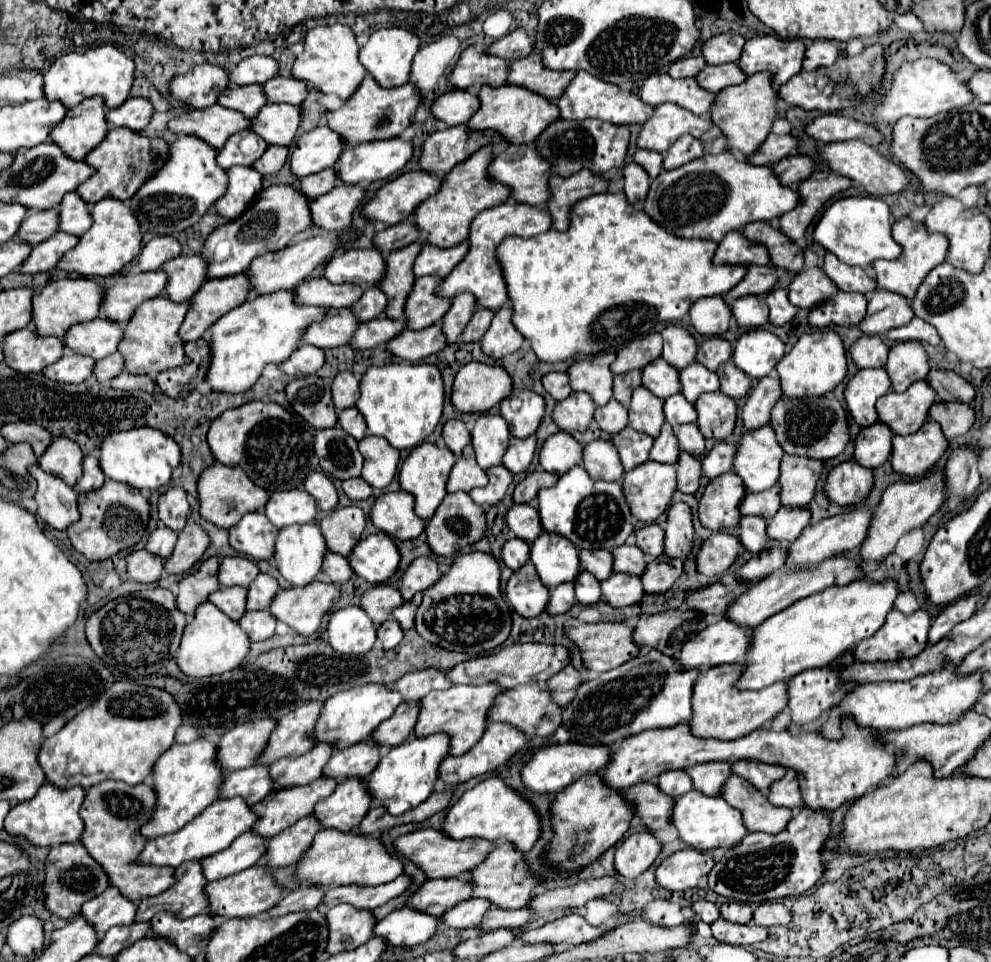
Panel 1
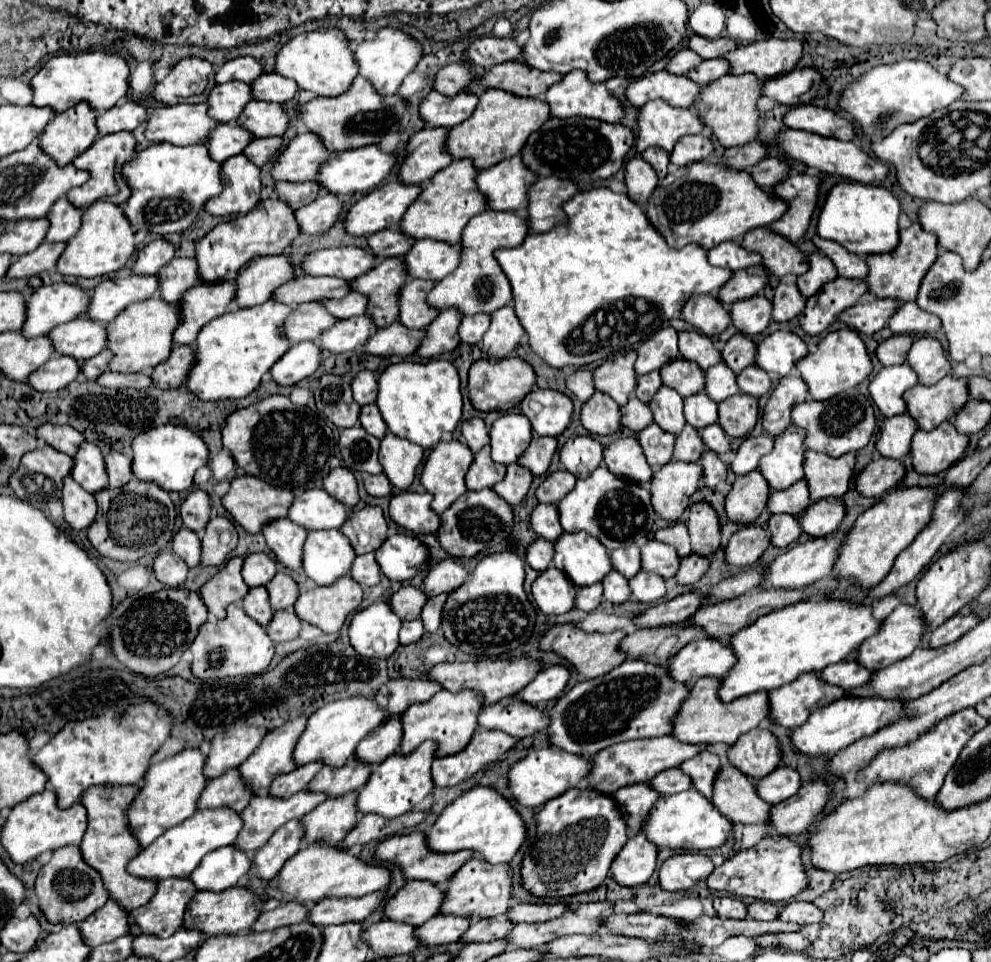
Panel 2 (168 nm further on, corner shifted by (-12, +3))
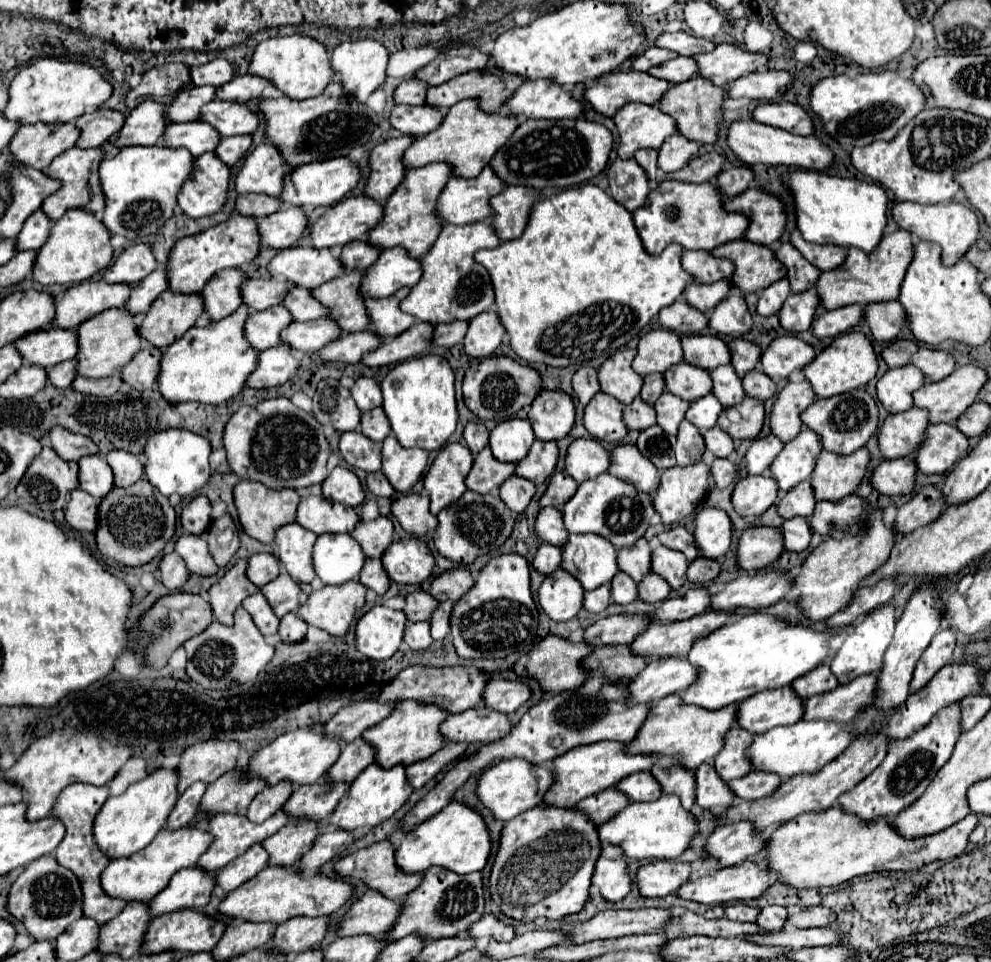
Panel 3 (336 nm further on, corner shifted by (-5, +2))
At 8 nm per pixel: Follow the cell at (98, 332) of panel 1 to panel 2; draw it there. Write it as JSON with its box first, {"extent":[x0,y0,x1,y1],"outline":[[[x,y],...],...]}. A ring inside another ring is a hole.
{"extent":[48,316,106,362],"outline":[[[86,316],[56,326],[48,336],[54,340],[56,352],[74,356],[80,362],[106,348],[106,326],[96,320],[86,320]]]}

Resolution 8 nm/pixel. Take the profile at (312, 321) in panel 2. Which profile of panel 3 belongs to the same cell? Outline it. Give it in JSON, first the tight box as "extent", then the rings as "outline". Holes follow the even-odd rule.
{"extent":[247,305,291,351],"outline":[[[275,305],[265,311],[251,311],[247,317],[247,341],[257,351],[275,347],[279,343],[279,331],[291,323],[291,315],[283,305]]]}

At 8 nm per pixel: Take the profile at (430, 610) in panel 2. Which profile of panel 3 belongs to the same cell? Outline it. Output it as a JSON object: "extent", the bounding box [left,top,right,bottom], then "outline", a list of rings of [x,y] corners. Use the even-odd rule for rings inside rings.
{"extent":[431,601,453,641],"outline":[[[445,601],[445,603],[439,603],[439,607],[435,609],[433,617],[431,617],[431,637],[435,641],[441,641],[449,635],[449,619],[451,619],[451,609],[453,609],[453,603],[451,601]]]}

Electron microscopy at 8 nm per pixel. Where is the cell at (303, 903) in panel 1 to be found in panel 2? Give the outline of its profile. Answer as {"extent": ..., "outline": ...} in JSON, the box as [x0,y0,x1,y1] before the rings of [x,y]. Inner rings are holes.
{"extent":[252,900,310,932],"outline":[[[292,900],[290,904],[280,904],[270,912],[262,912],[252,930],[262,932],[262,930],[274,930],[274,928],[280,928],[280,926],[298,924],[298,922],[306,920],[306,912],[310,912],[308,906]]]}

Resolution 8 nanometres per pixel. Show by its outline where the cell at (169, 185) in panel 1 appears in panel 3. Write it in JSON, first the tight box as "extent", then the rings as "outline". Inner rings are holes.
{"extent":[99,147,191,239],"outline":[[[125,147],[113,159],[103,159],[99,181],[105,195],[103,225],[111,235],[135,239],[155,233],[175,211],[177,193],[191,177],[191,153],[167,147]]]}

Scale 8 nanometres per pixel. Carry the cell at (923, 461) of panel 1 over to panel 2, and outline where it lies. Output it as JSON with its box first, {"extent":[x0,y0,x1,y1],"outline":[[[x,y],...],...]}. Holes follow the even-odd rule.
{"extent":[912,422,968,474],"outline":[[[942,422],[938,428],[934,428],[932,432],[924,432],[918,430],[912,438],[912,466],[918,474],[940,474],[944,470],[948,470],[954,462],[958,462],[968,446],[968,436],[960,434],[950,422]]]}

